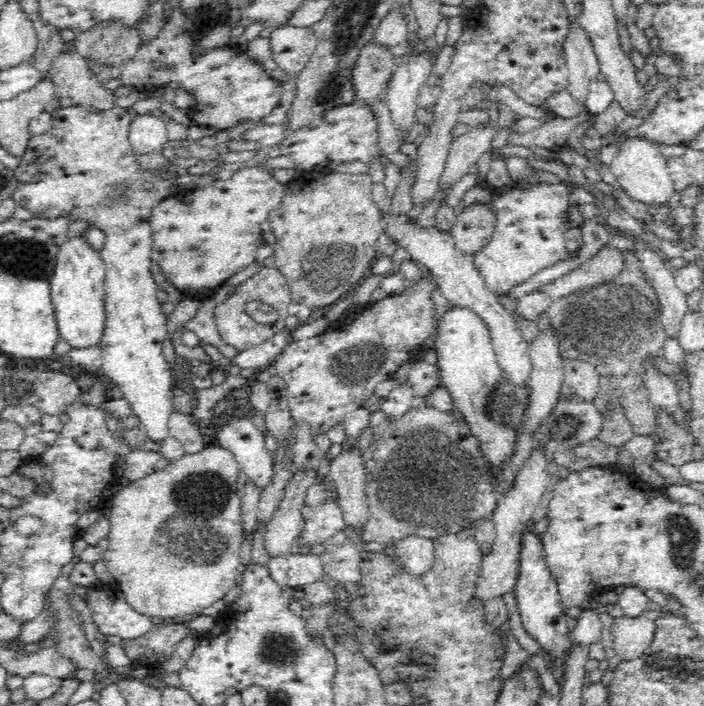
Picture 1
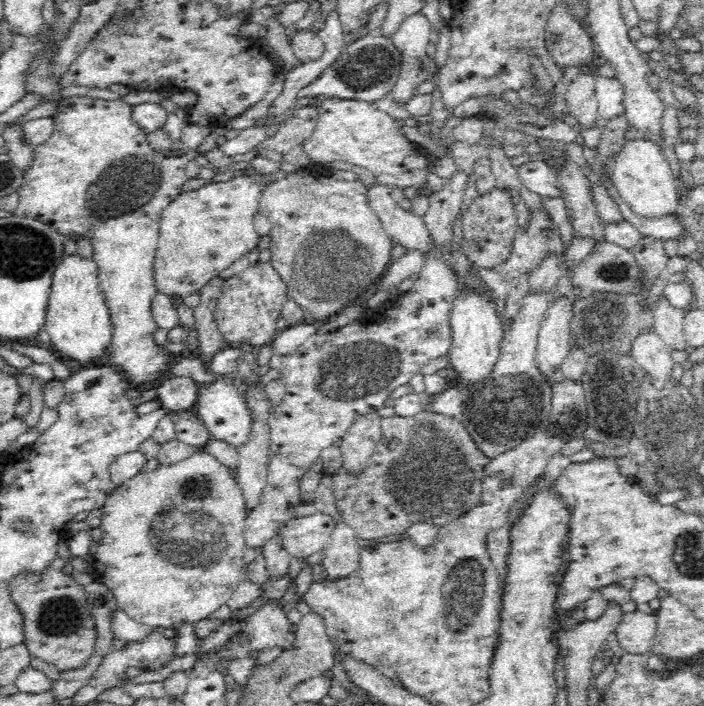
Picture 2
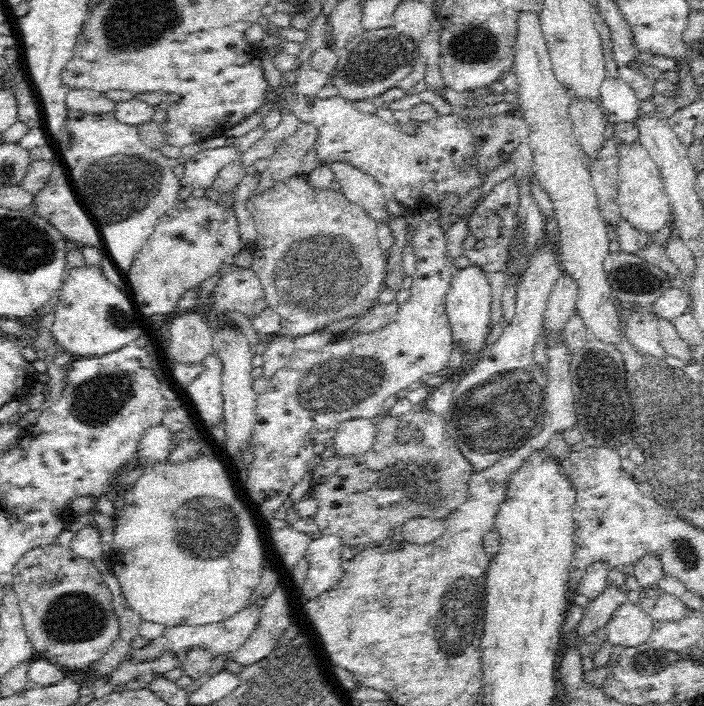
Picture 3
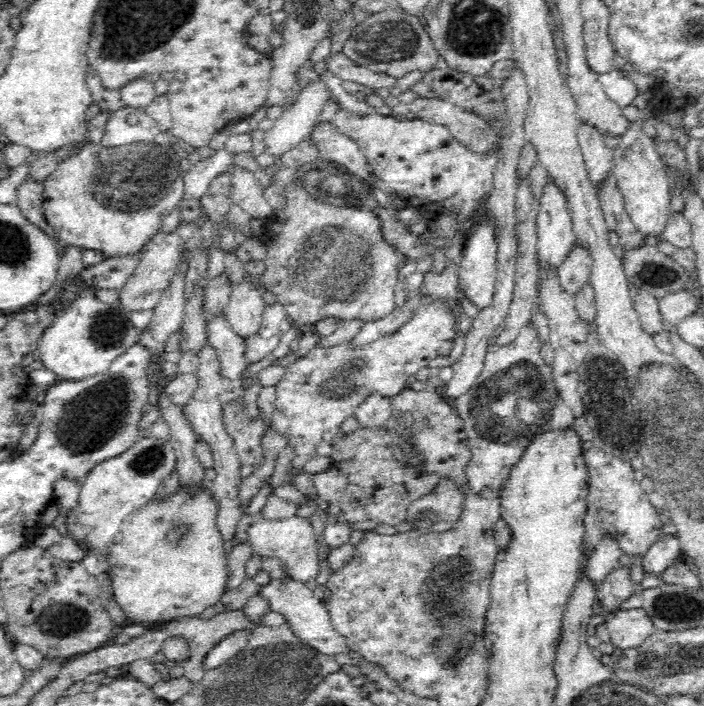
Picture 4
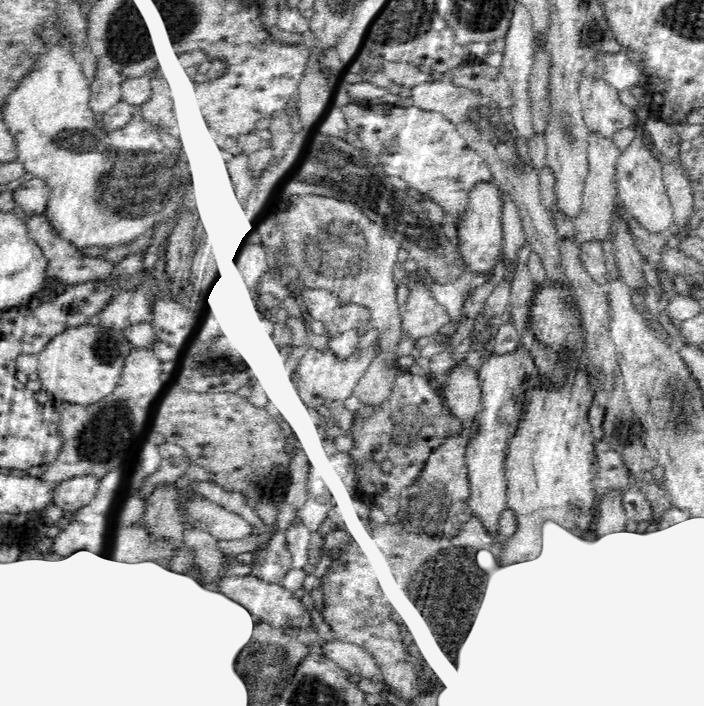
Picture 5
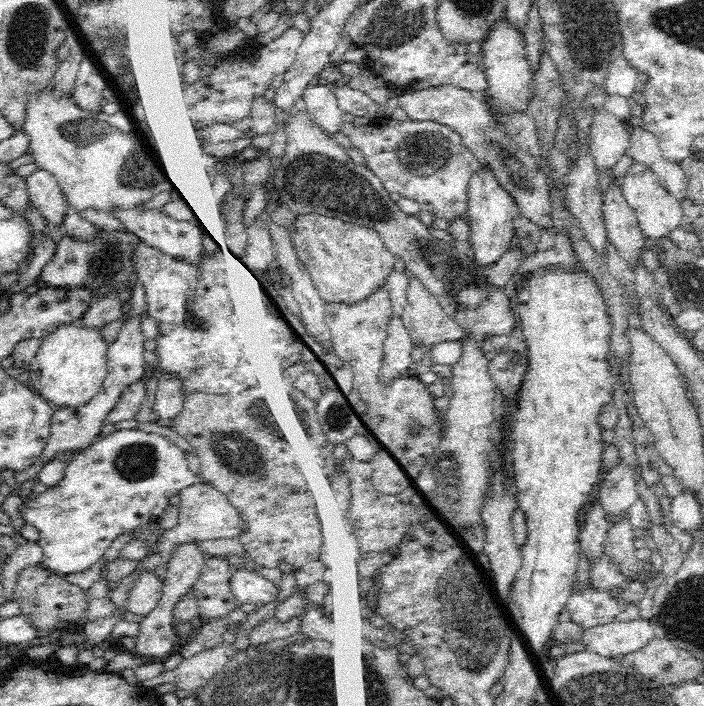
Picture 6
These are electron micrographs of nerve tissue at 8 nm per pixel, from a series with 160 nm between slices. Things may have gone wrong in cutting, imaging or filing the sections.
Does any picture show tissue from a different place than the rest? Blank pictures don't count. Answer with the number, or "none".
none

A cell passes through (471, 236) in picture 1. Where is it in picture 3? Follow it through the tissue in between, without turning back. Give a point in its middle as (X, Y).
(494, 221)

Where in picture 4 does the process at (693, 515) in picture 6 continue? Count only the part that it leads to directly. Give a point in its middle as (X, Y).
(664, 553)

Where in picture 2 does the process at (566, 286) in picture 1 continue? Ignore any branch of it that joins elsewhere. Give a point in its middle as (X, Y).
(610, 268)

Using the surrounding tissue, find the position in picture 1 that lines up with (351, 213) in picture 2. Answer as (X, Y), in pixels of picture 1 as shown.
(347, 210)

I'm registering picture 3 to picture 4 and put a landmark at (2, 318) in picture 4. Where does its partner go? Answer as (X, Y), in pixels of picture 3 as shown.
(8, 310)

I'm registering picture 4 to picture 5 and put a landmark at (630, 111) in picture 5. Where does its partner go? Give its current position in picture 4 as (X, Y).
(626, 123)

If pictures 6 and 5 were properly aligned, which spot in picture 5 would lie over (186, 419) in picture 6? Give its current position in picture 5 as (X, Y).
(167, 416)

